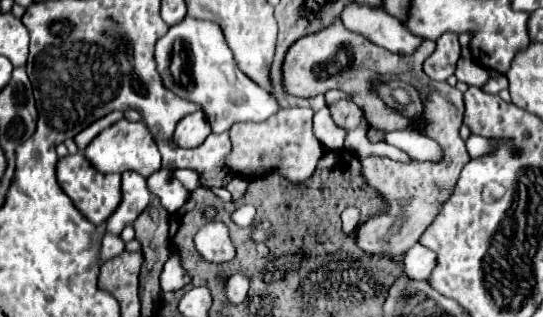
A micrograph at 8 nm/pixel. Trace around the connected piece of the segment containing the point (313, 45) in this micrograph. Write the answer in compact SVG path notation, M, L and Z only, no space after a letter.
M334 19L326 29L320 29L318 33L310 33L310 37L300 37L290 47L290 51L286 51L284 65L282 65L284 91L300 99L312 99L316 95L324 95L330 89L338 89L346 93L350 96L350 100L363 110L365 118L373 126L367 132L367 138L371 143L380 142L383 135L382 130L374 129L386 131L414 129L410 120L401 114L401 109L387 105L382 107L379 95L368 97L368 93L372 93L370 91L370 69L374 71L378 53L380 49L376 45L372 45L362 35L348 31L340 19Z

